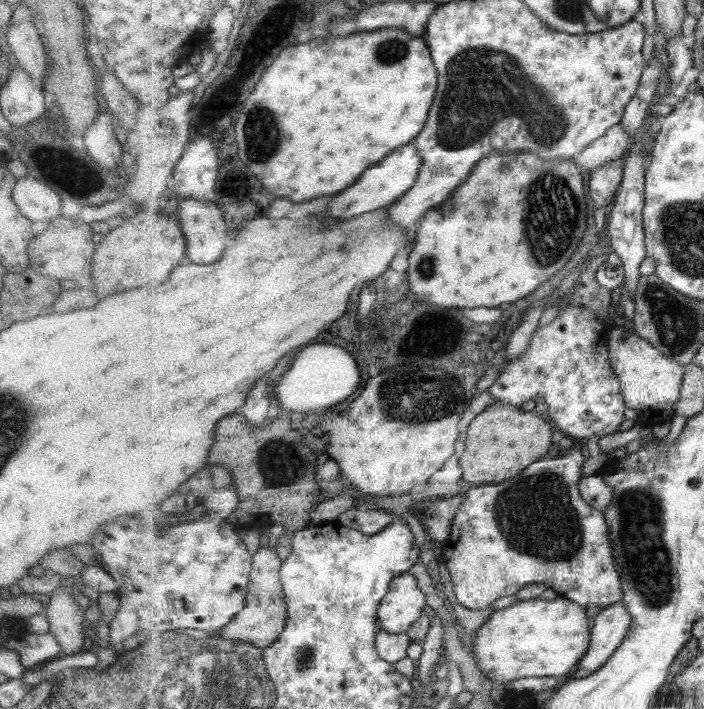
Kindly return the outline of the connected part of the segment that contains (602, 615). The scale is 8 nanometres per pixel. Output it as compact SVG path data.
M625 601L605 607L593 619L591 645L577 668L577 674L597 672L617 652L630 633L632 616Z

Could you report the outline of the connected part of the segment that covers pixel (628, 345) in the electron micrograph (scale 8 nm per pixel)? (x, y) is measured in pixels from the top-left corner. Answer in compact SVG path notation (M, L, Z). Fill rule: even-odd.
M622 327L611 330L610 361L622 382L622 393L627 408L643 410L657 406L661 402L677 404L681 400L686 367L675 359L667 358L661 350L657 350L646 338L641 338L636 332L631 334Z

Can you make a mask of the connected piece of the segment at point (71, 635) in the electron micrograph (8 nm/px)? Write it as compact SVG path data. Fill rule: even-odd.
M59 587L49 595L49 604L43 610L48 622L48 633L60 644L60 649L66 655L77 653L89 632L86 631L83 613L84 610L65 587Z

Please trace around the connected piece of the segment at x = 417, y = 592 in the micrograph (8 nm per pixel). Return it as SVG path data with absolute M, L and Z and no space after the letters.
M410 572L395 577L389 589L390 593L383 599L378 610L381 630L390 634L408 633L411 626L423 616L425 608L429 605L428 596L418 583L418 578L415 578Z

